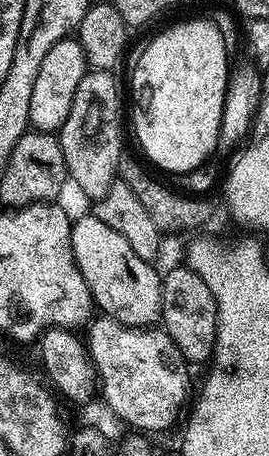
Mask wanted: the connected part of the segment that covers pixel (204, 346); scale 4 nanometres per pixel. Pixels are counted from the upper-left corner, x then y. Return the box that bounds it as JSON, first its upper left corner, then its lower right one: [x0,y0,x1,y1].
[161,265,218,364]

